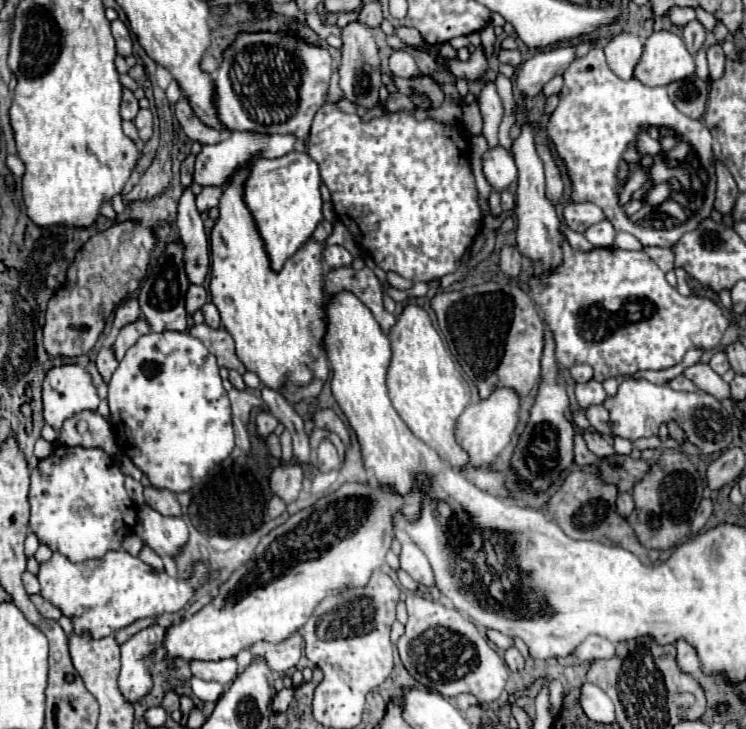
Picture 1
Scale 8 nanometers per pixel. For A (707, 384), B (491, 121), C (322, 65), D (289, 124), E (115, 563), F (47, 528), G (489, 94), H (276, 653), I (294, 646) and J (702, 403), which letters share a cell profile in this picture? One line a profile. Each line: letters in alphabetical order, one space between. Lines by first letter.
A
B G
C D
E
F
H I
J

